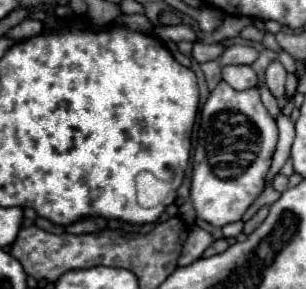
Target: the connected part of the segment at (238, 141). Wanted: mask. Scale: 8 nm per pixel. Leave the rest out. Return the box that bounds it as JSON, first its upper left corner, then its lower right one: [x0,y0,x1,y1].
[190,81,278,227]

